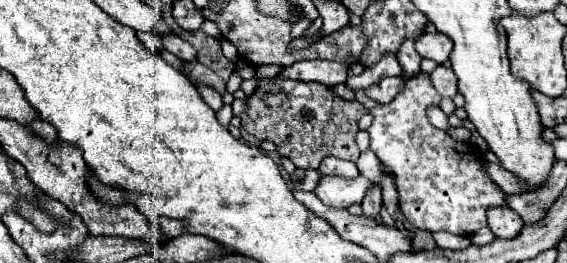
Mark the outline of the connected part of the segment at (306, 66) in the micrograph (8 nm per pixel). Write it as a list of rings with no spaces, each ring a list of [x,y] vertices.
[[[298,61],[290,67],[284,67],[282,75],[286,79],[298,79],[298,81],[318,81],[326,87],[334,87],[338,83],[346,81],[348,65],[338,61]]]

